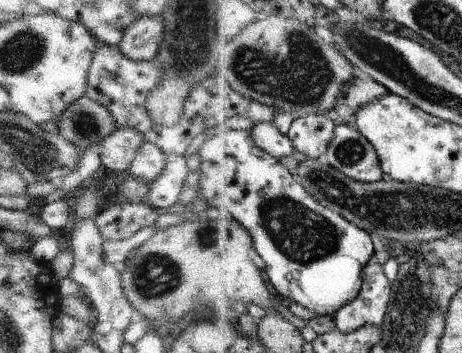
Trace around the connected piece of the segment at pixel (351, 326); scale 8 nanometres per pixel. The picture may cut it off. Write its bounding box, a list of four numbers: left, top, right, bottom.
[335,264,394,334]

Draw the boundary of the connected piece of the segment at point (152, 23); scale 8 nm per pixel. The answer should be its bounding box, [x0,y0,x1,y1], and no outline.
[116,15,163,60]

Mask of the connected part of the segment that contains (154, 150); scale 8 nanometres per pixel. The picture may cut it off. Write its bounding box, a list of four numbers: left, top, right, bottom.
[128,141,166,183]

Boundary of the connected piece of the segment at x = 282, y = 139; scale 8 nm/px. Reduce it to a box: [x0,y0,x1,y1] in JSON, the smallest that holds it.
[252,122,297,159]

